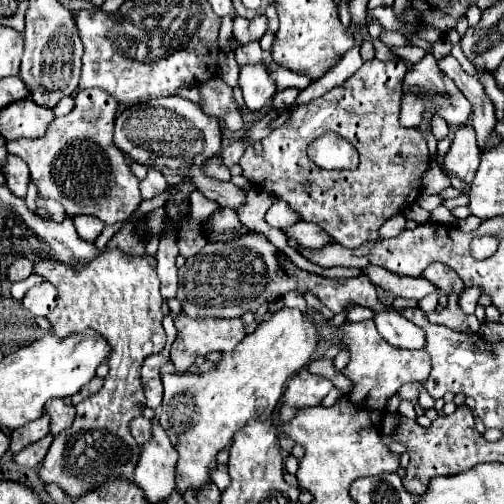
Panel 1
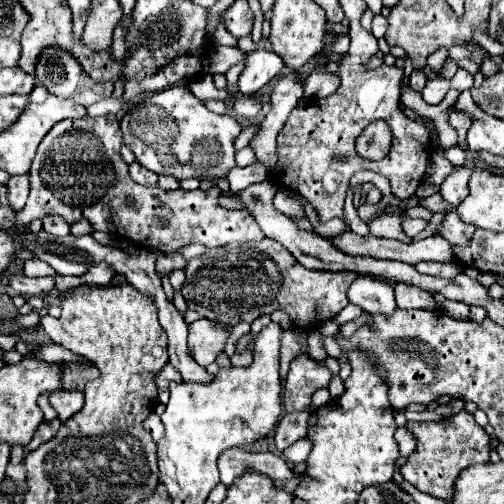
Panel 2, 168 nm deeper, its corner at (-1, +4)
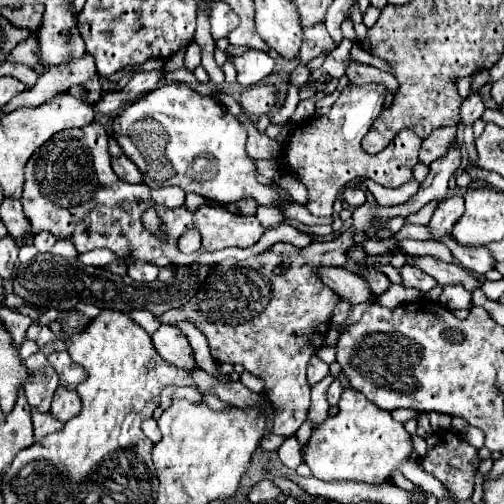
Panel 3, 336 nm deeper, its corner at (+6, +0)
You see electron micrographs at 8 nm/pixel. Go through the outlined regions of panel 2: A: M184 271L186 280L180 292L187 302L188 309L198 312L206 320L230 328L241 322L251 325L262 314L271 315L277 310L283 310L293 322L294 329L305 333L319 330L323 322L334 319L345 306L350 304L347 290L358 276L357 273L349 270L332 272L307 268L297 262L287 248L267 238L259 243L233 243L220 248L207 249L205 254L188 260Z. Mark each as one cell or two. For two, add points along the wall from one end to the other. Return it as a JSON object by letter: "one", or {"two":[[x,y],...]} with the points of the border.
{"A":"one"}

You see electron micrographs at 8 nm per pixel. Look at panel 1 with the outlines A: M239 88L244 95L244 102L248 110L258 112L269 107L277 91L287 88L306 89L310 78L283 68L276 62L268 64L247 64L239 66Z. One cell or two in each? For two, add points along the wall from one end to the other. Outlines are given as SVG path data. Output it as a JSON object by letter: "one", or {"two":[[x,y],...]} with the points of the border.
{"A":{"two":[[267,66],[269,77],[273,81],[276,91]]}}

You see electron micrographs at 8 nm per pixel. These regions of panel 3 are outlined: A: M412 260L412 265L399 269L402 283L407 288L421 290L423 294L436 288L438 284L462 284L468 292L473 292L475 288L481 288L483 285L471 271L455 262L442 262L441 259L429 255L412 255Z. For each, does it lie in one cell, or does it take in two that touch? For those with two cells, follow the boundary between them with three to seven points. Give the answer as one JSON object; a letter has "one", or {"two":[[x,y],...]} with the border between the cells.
{"A":{"two":[[411,265],[425,271],[438,283]]}}

